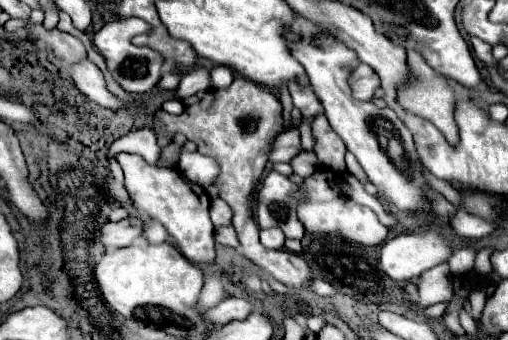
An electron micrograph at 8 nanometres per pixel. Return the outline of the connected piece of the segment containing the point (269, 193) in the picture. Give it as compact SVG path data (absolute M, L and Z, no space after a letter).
M269 172L257 192L257 210L255 218L259 228L275 228L279 226L285 238L301 240L305 230L297 218L297 202L289 196L297 186L277 172Z

